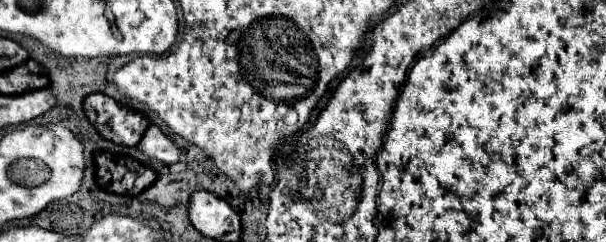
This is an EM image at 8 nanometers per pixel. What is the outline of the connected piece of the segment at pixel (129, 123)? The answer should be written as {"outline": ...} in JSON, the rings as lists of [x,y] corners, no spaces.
{"outline":[[[95,93],[83,101],[85,115],[95,129],[109,141],[121,145],[137,145],[151,125],[143,113],[123,107],[113,97]]]}

